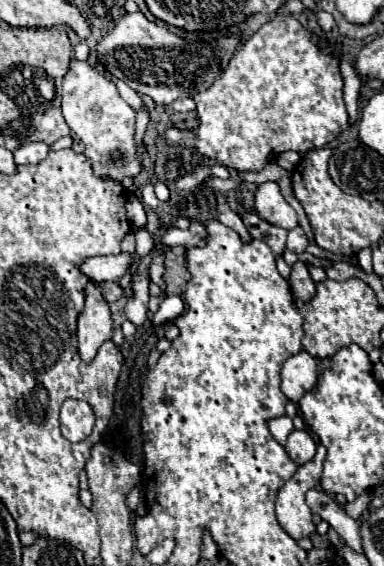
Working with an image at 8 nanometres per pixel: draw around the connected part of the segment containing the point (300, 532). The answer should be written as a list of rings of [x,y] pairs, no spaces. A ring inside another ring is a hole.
[[[318,443],[316,455],[312,457],[312,461],[300,465],[298,471],[278,491],[278,497],[276,497],[278,523],[296,541],[310,537],[316,531],[316,525],[312,523],[312,513],[304,501],[304,495],[308,489],[320,483],[324,457],[326,457],[326,449]]]

